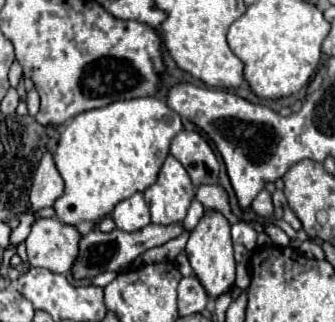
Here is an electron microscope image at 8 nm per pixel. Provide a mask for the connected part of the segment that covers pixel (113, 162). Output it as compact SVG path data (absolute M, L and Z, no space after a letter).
M155 96L117 100L71 118L61 132L55 162L65 180L63 196L53 204L57 218L75 226L81 220L97 224L117 202L147 190L169 154L171 140L181 132L181 118Z

